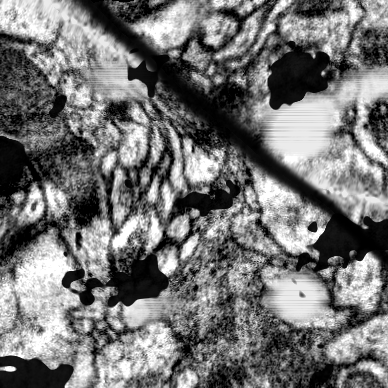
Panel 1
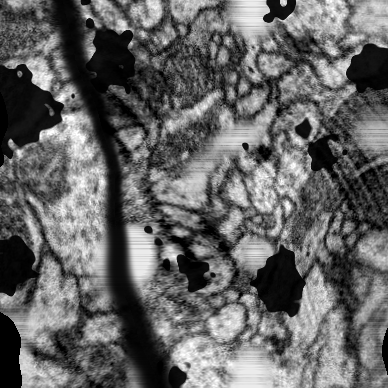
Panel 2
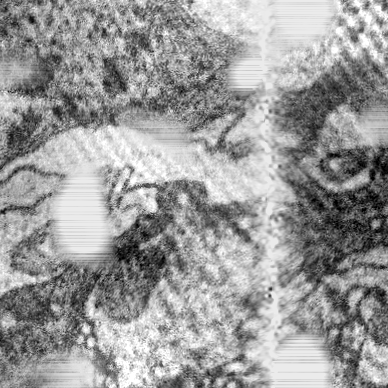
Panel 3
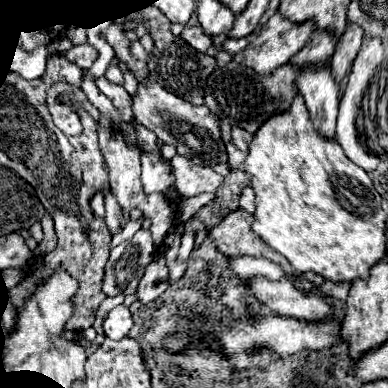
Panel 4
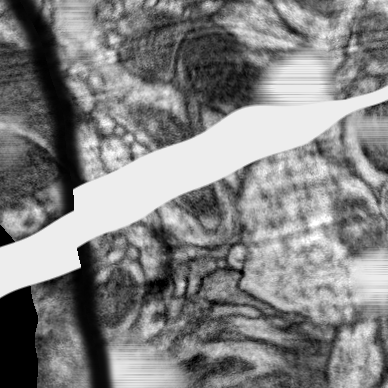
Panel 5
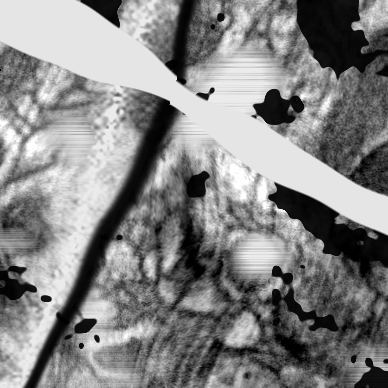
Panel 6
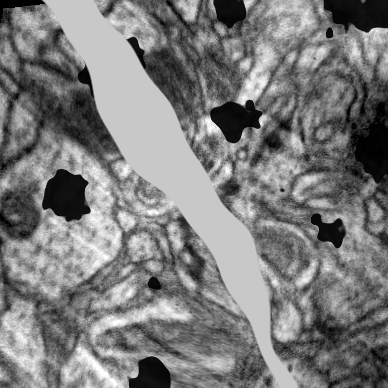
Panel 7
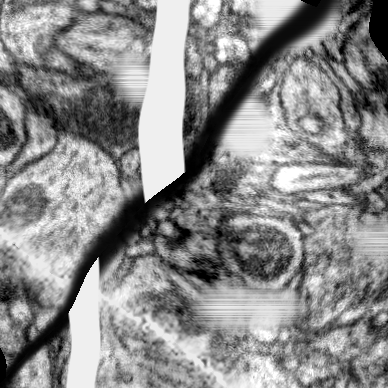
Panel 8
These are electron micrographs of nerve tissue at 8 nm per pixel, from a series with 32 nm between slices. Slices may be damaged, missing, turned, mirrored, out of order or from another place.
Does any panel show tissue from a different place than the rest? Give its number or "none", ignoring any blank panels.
3

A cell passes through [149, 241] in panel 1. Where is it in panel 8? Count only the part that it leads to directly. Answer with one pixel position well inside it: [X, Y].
[267, 250]

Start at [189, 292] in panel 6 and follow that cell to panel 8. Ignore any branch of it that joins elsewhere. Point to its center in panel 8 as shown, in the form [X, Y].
[228, 284]

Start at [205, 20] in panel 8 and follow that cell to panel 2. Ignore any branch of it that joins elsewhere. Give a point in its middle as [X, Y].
[148, 11]

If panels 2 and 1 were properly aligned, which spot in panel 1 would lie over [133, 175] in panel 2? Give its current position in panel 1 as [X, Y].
[237, 160]

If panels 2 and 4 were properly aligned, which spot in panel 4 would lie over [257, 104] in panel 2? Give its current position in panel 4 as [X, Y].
[103, 87]

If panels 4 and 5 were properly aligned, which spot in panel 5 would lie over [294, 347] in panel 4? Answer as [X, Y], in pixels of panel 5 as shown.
[269, 368]

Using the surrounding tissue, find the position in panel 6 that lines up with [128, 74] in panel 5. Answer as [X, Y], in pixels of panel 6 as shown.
[210, 54]

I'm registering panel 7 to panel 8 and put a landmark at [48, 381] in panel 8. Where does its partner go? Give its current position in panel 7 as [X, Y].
[45, 383]

